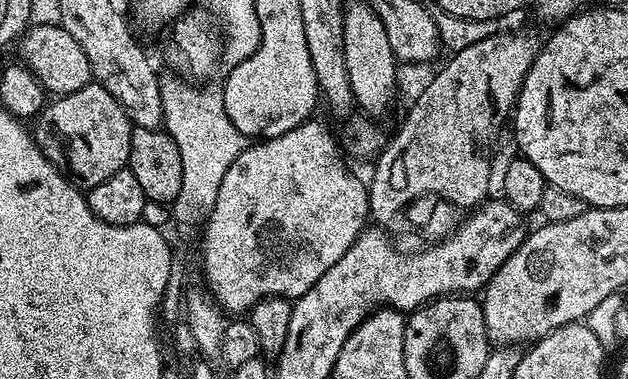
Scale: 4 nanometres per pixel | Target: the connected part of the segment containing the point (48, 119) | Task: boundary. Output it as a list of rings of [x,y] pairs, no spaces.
[[[94,80],[78,88],[78,92],[53,97],[34,125],[34,137],[40,149],[81,188],[102,184],[102,180],[110,180],[114,172],[127,167],[134,129],[132,121],[124,106]]]

